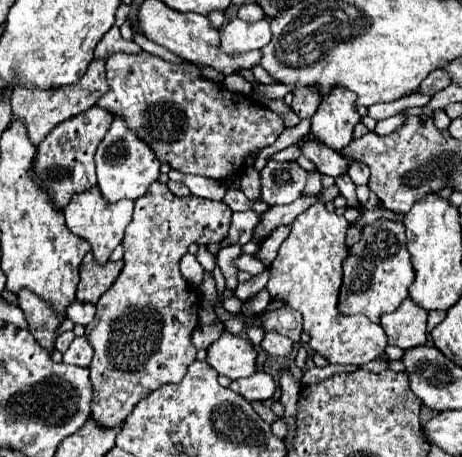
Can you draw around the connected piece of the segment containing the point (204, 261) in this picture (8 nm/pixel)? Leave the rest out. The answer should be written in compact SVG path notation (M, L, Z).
M201 245L199 247L199 253L197 253L197 261L205 267L205 271L209 271L209 273L213 273L213 269L215 269L215 257L207 251L207 247L205 245Z

